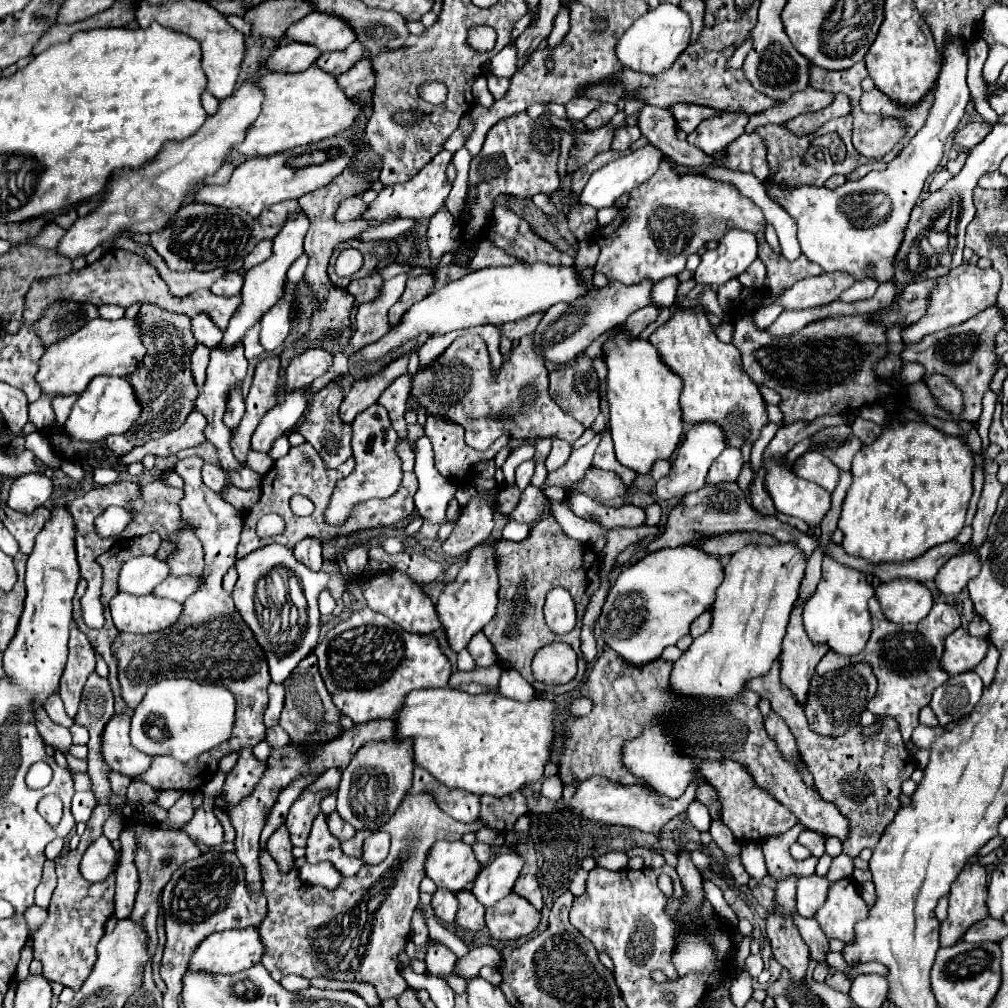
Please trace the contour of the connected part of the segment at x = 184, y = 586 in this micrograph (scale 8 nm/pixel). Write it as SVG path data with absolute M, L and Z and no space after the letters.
M168 575L160 585L154 587L154 595L156 597L166 597L178 603L184 603L196 589L198 583L202 583L202 577L174 577Z

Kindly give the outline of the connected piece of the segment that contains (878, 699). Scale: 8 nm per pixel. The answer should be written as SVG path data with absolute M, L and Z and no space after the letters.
M876 597L868 601L870 617L872 617L872 635L864 647L854 657L844 657L838 655L836 651L828 651L818 667L816 673L826 673L830 669L844 667L848 663L858 663L866 661L872 665L874 675L878 679L878 691L868 703L868 711L872 711L876 717L890 715L900 723L900 731L904 741L910 741L912 731L918 727L918 713L922 707L930 703L932 691L948 681L948 673L940 669L938 657L942 657L942 641L946 635L950 635L954 629L960 627L960 615L954 605L948 603L934 603L930 613L918 621L918 623L908 623L908 625L896 625L886 621L886 617L880 611L880 605Z

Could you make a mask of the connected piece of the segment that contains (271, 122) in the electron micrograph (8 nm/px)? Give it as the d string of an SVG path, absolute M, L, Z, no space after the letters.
M310 65L300 73L264 73L258 77L256 87L264 93L262 111L248 127L244 141L236 145L238 153L246 157L268 157L298 145L310 145L334 137L350 129L362 111L360 103L344 97L342 89L338 89L336 77L322 73L318 65Z

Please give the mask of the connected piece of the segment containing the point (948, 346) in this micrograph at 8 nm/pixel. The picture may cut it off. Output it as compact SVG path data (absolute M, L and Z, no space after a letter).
M998 305L988 307L986 311L974 315L962 325L954 325L950 329L926 335L918 345L906 345L902 351L902 361L918 361L926 367L926 373L938 371L950 375L950 379L964 389L966 401L966 419L978 421L982 413L982 397L990 389L990 381L996 373L996 335L1004 329L1006 317Z

